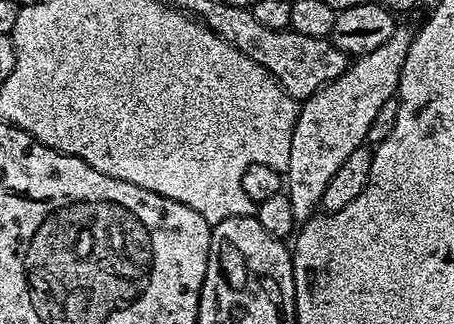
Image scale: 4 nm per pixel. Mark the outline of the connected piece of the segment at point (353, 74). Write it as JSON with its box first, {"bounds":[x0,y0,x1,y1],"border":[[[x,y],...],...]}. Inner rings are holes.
{"bounds":[286,26,413,225],"border":[[[397,26],[386,45],[378,45],[378,49],[374,49],[374,53],[369,55],[353,58],[342,77],[330,81],[299,104],[296,124],[290,137],[290,165],[286,172],[286,193],[290,197],[290,206],[297,224],[303,225],[317,214],[324,202],[326,185],[330,185],[330,177],[334,177],[336,170],[342,166],[342,161],[346,161],[346,157],[350,157],[354,149],[365,146],[370,125],[374,125],[374,117],[378,117],[382,105],[386,105],[386,101],[393,99],[399,92],[402,65],[406,65],[406,53],[410,53],[413,38],[413,28]]]}

